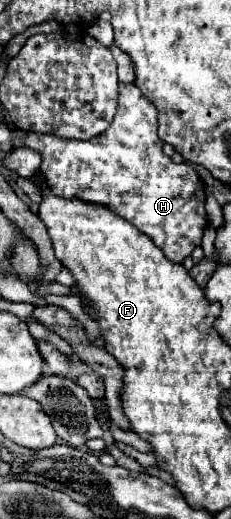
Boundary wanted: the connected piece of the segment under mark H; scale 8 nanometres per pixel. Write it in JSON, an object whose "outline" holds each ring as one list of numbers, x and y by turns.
{"outline":[[121,83,115,119,99,139,77,141,29,133,25,145,41,153,41,173,57,197,105,205,151,237,169,261,183,263,201,245,207,227,203,179,191,165,175,165,163,155,163,141,157,135,157,109,133,83]]}

